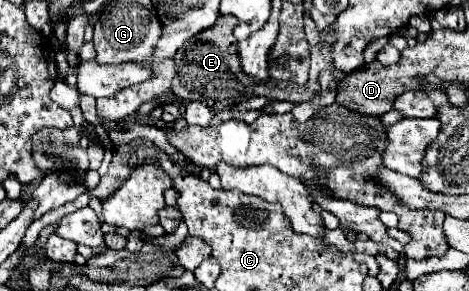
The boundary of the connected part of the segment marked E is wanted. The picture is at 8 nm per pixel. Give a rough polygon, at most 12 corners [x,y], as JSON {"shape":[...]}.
{"shape":[[221,16],[175,54],[173,94],[215,112],[255,96],[301,104],[327,68],[311,46],[309,80],[253,80],[235,20]]}

